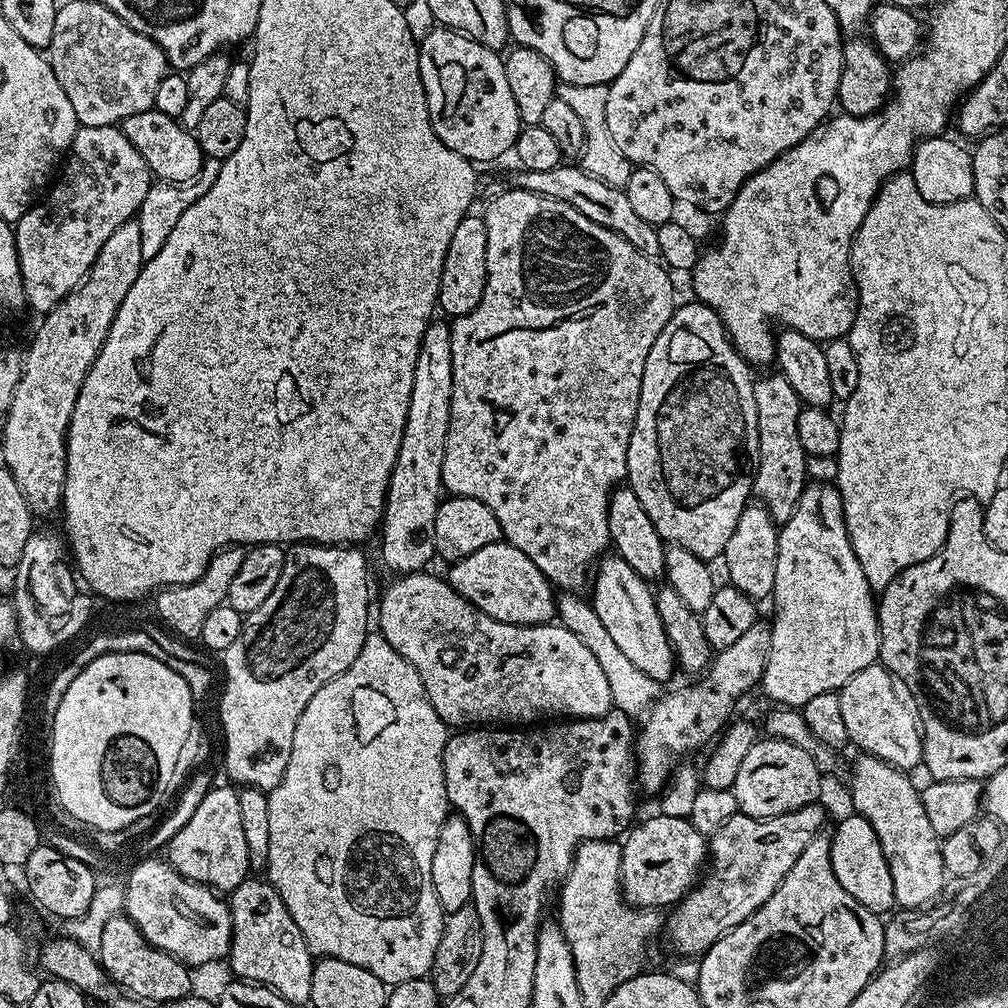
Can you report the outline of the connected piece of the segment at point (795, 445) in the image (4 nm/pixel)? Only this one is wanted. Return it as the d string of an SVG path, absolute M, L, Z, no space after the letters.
M782 374L764 376L754 383L754 410L758 410L758 459L756 477L752 480L755 499L763 504L777 525L783 526L794 514L809 483L809 457L798 438L798 414L801 402L794 386Z

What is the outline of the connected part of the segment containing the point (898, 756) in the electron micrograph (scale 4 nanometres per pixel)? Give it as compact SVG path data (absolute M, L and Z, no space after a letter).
M877 662L866 666L839 691L842 718L849 741L867 755L876 756L901 771L913 771L924 758L924 736L919 711L908 702L895 676Z

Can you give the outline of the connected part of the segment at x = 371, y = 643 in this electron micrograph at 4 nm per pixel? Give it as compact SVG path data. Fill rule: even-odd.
M369 634L351 666L338 674L338 678L326 682L326 686L316 688L313 696L308 696L306 708L300 712L297 725L292 727L290 762L284 767L282 780L267 793L270 848L266 879L278 890L282 902L286 904L286 910L290 910L290 918L298 922L298 930L302 930L302 938L313 957L329 956L342 962L354 962L354 966L370 970L374 978L389 986L410 982L419 976L427 977L431 973L446 917L444 907L438 902L438 894L434 894L430 862L434 862L434 846L438 846L438 834L444 820L450 815L442 766L444 747L449 735L448 725L442 718L438 718L434 706L430 706L418 670L414 670L414 666L410 666L410 662L406 662L406 658L402 658L402 654L398 654L394 646L390 646L390 642L386 642L386 638L379 634Z

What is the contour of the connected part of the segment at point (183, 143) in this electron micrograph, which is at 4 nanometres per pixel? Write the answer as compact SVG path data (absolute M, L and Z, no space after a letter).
M153 107L142 114L130 114L130 118L122 122L122 127L126 138L130 138L130 146L146 158L146 166L157 181L185 185L199 178L206 157L196 140L195 131L185 128L177 117L162 114Z

